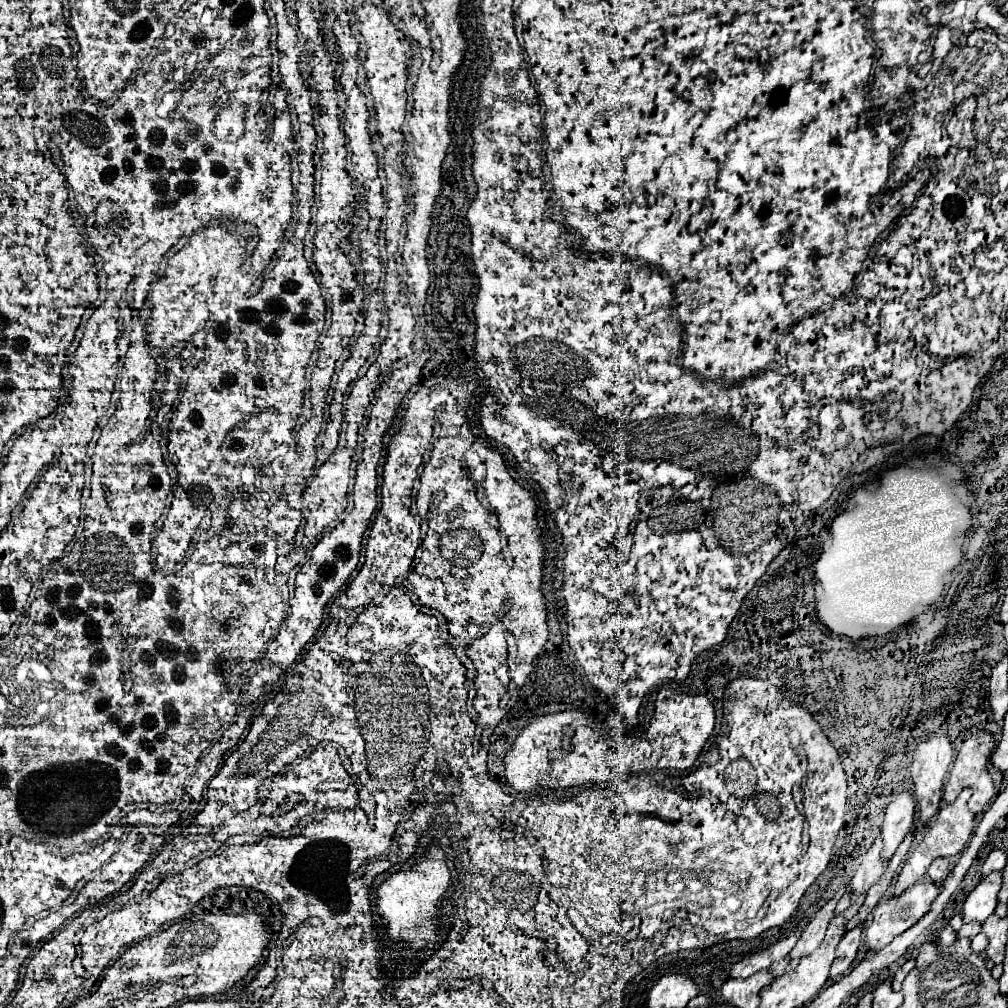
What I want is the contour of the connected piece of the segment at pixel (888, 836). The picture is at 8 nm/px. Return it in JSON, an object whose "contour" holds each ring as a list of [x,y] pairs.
{"contour":[[[899,792],[891,800],[891,804],[887,806],[885,820],[883,820],[883,826],[881,826],[883,854],[887,858],[897,850],[897,846],[901,844],[901,840],[905,838],[905,834],[913,826],[913,818],[915,818],[913,794],[911,792]]]}

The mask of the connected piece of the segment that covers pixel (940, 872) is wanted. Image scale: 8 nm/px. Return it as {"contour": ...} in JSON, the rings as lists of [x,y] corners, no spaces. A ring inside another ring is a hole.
{"contour":[[[937,858],[931,866],[929,866],[929,870],[927,870],[927,874],[929,874],[929,878],[933,880],[933,882],[937,882],[937,884],[941,884],[947,876],[949,876],[949,872],[951,872],[951,862],[949,862],[949,858]]]}

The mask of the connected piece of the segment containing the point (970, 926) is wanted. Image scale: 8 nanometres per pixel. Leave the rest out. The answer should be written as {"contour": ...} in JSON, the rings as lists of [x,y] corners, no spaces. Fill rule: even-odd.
{"contour":[[[967,922],[957,932],[957,938],[975,938],[981,932],[981,922]]]}

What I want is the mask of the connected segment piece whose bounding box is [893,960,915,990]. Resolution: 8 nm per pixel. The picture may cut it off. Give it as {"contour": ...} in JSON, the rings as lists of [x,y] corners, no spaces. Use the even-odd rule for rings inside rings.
{"contour":[[[907,960],[907,962],[897,970],[897,974],[895,974],[895,978],[893,978],[893,990],[901,990],[901,982],[903,982],[905,976],[911,972],[913,966],[915,966],[915,960]]]}

